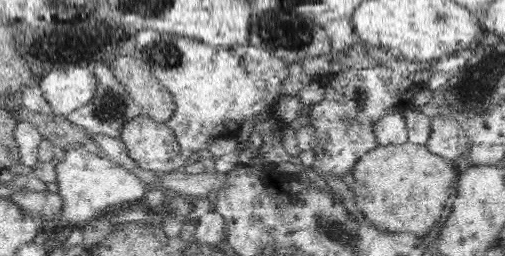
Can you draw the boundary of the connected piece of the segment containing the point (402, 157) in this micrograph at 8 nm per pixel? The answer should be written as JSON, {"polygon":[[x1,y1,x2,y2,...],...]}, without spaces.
{"polygon":[[406,141,400,145,378,145,368,153,362,154,352,170,355,183,353,195,361,213,372,221,378,229,391,233,412,233,420,238,431,232,440,221,444,204,453,192,452,181,457,177,456,163,441,155,432,153,426,145]]}

